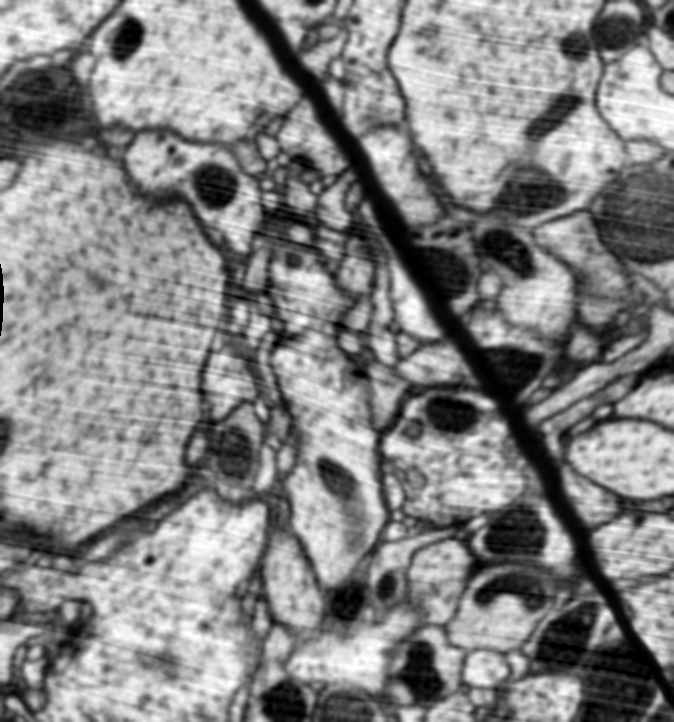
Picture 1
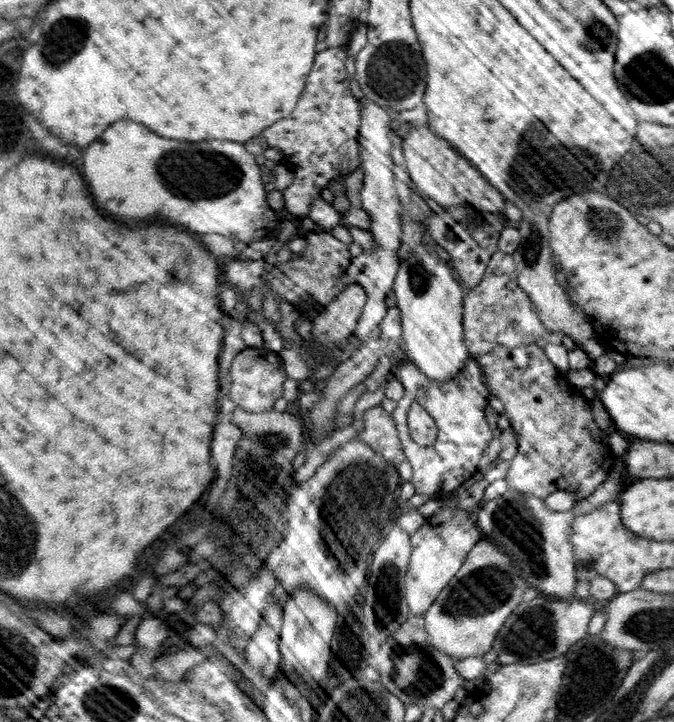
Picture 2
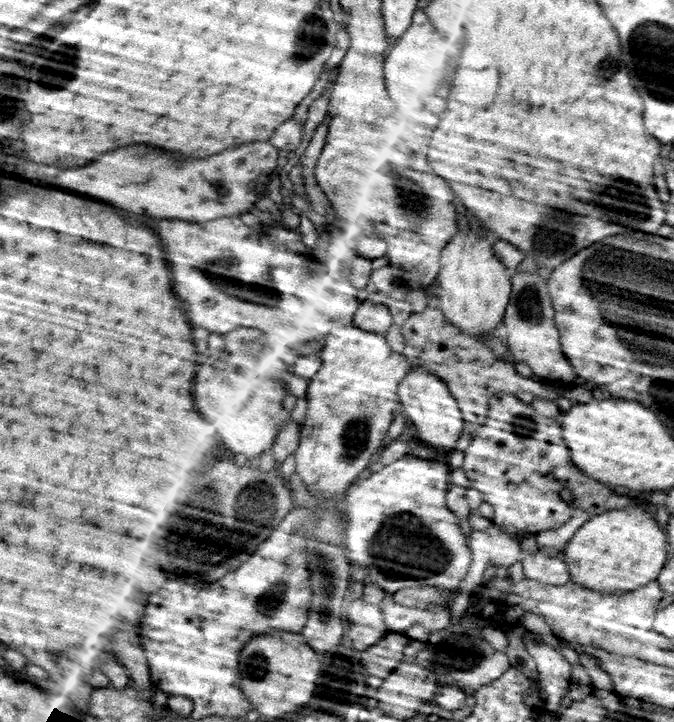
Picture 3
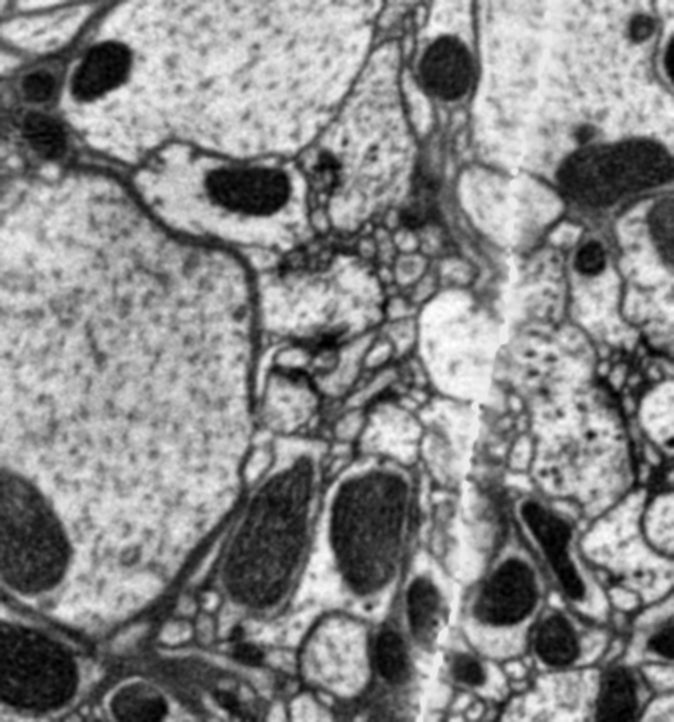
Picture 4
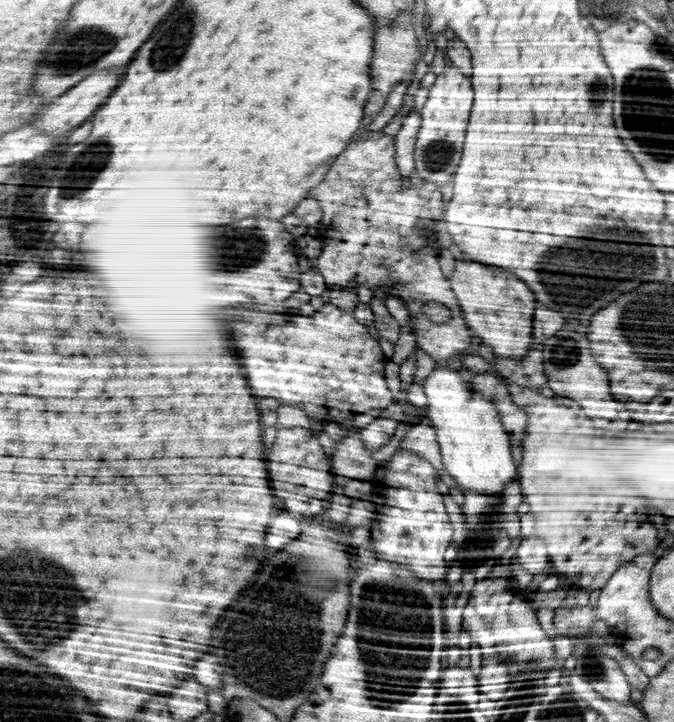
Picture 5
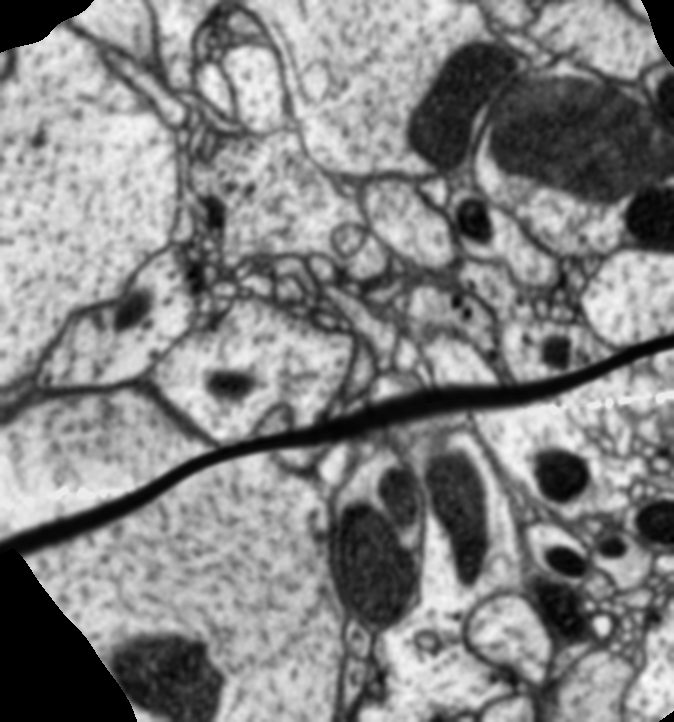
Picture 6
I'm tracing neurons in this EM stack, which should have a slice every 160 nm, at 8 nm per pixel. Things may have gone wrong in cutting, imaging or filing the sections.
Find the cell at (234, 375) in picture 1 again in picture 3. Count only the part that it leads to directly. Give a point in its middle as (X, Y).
(218, 395)

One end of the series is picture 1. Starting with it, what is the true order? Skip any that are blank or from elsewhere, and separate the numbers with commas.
1, 2, 4, 5, 6, 3

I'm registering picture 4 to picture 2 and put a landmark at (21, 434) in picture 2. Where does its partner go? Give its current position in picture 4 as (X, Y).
(46, 423)

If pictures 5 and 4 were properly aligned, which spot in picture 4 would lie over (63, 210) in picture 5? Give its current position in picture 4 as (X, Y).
(73, 125)

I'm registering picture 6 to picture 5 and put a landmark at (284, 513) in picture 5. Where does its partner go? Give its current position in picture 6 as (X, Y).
(310, 469)

